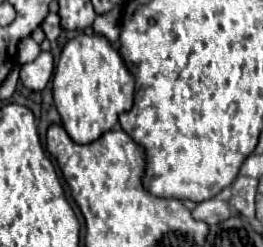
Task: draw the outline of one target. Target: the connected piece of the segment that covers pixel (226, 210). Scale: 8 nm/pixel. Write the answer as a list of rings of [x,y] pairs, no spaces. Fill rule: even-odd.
[[[208,199],[196,205],[196,209],[192,211],[192,215],[200,221],[206,221],[208,225],[218,225],[224,219],[228,219],[232,215],[232,209],[226,201],[220,199]]]

